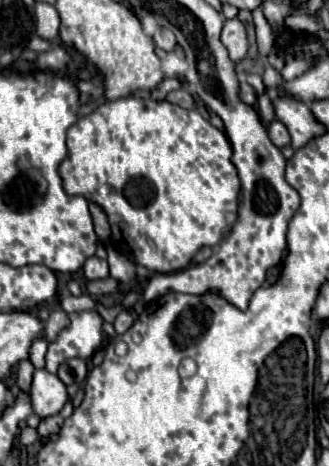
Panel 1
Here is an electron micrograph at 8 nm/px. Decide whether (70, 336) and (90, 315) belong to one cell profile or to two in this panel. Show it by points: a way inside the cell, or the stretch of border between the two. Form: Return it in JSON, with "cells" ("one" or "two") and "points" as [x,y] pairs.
{"cells":"one","points":[[84,329]]}

